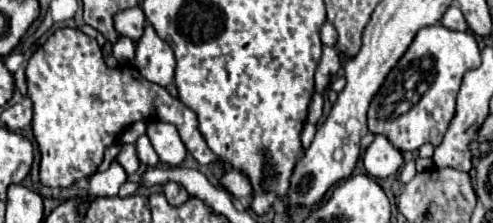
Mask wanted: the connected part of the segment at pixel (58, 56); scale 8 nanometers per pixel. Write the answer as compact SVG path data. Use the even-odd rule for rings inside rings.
M62 27L34 51L26 65L26 83L34 109L32 133L40 149L42 185L70 187L74 181L90 177L104 161L104 149L116 143L126 127L154 117L176 125L182 143L198 163L208 165L220 161L208 149L198 129L198 117L192 109L172 97L166 87L144 79L136 67L106 67L96 39L78 29ZM92 93L98 93L98 103L92 103Z

